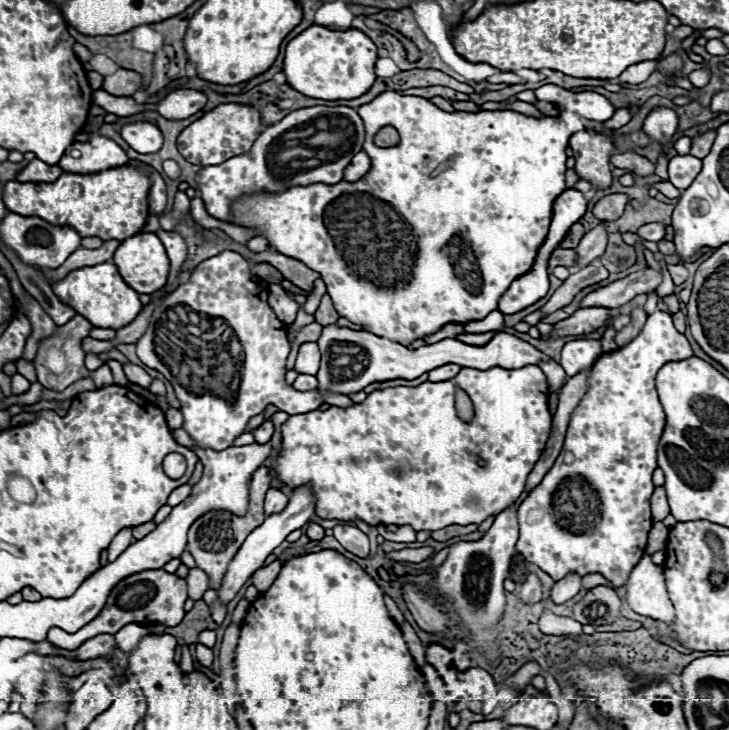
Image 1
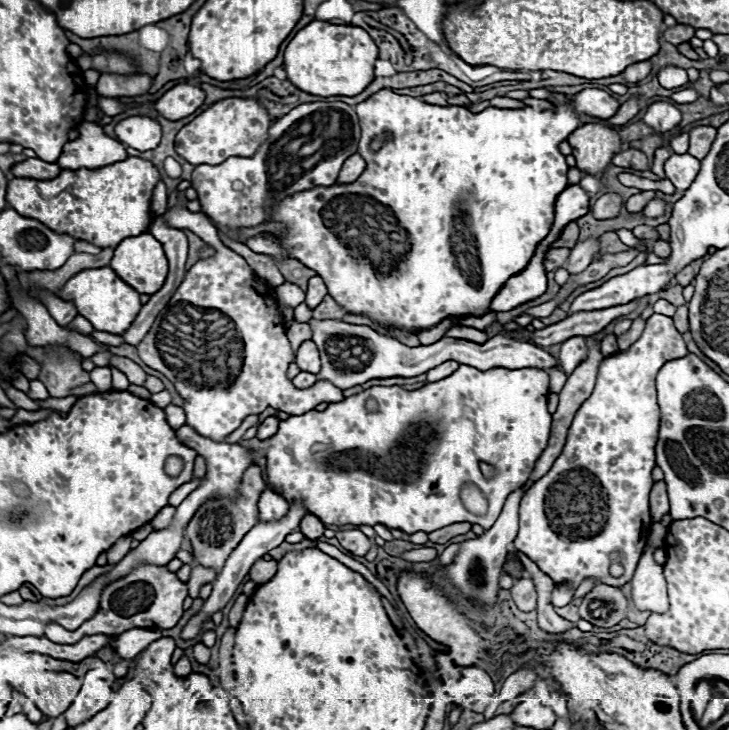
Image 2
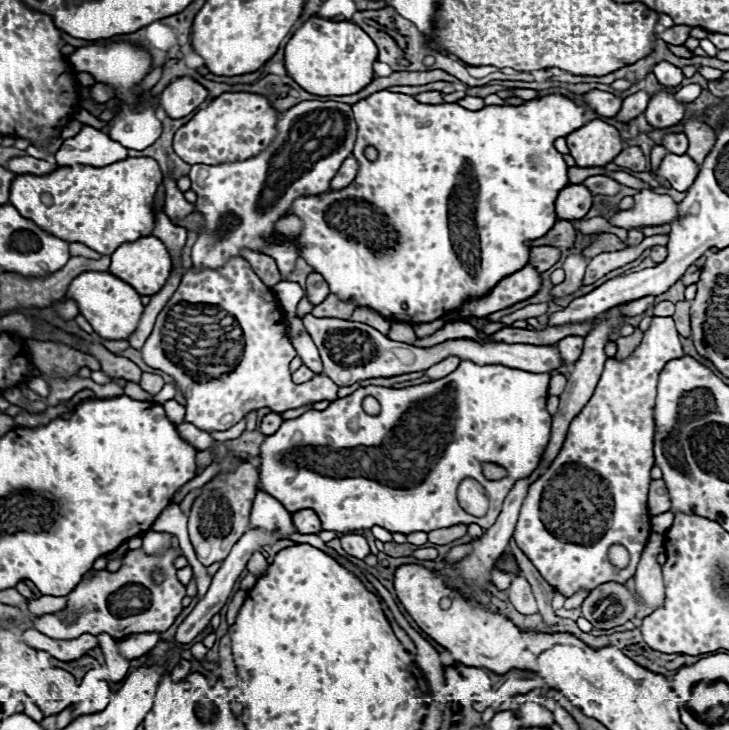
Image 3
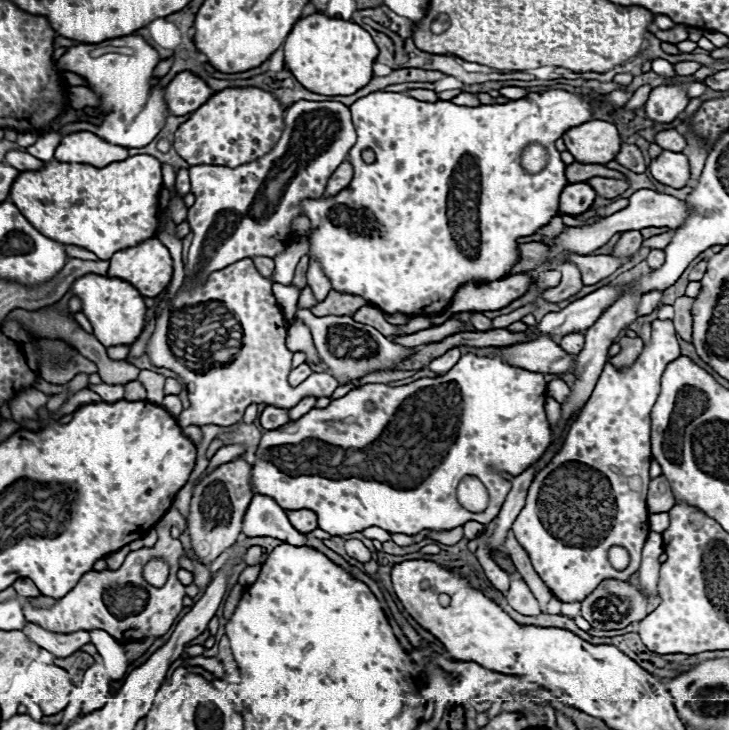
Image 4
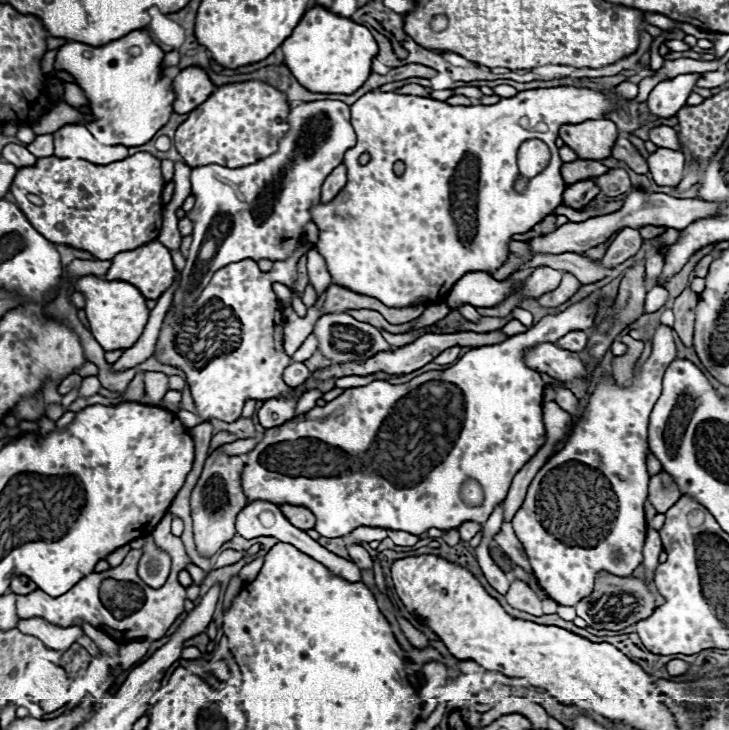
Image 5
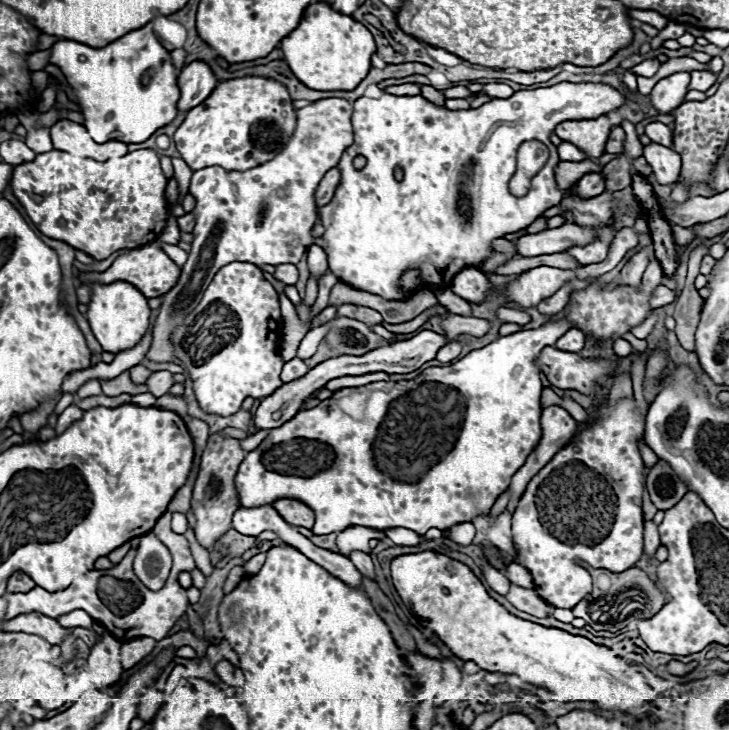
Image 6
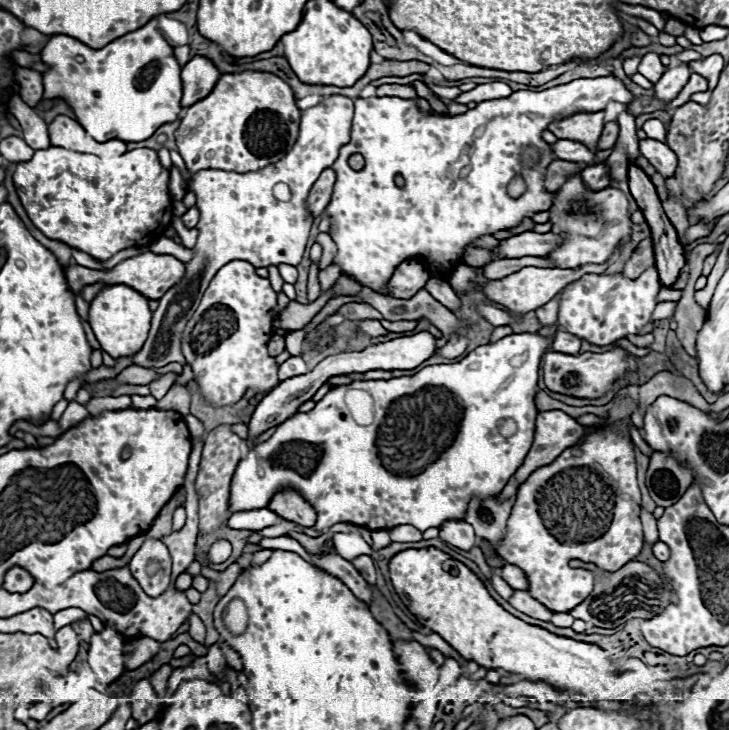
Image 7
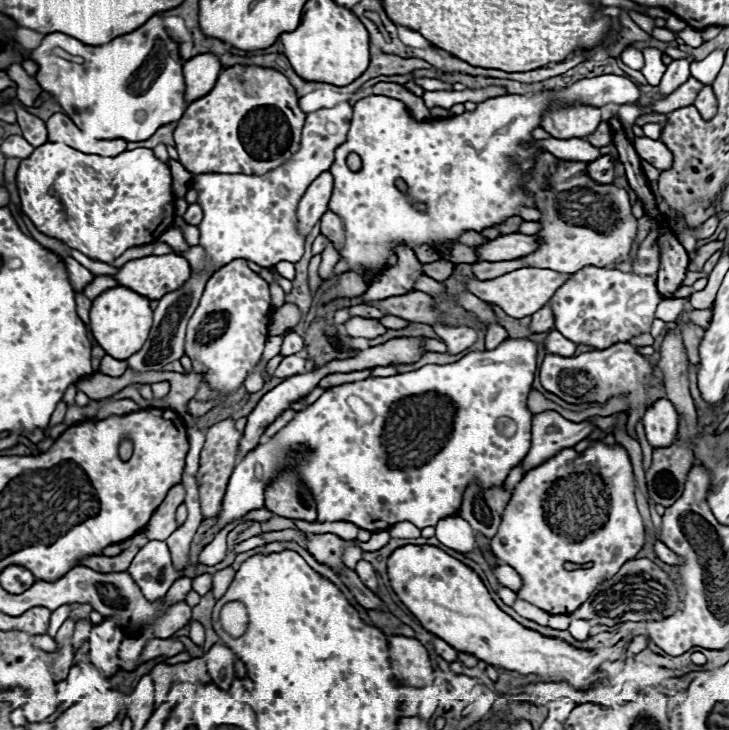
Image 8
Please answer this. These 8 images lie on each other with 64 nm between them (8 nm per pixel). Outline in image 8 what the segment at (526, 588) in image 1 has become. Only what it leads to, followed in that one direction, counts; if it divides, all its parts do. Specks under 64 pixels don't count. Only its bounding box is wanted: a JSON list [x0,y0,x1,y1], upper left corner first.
[512,598,550,626]

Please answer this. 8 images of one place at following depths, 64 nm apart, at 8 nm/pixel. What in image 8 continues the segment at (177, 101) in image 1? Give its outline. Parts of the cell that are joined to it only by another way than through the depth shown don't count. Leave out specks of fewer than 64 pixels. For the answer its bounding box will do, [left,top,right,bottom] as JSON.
[184,54,220,102]

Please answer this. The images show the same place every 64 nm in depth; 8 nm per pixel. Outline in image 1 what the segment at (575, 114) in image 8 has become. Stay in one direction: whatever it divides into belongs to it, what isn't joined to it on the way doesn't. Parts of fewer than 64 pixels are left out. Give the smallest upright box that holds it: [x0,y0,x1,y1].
[570,130,612,190]

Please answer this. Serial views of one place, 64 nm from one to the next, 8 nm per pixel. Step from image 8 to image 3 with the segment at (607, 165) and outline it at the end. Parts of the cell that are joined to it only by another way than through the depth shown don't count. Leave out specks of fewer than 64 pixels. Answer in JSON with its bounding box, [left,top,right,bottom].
[556,184,592,220]

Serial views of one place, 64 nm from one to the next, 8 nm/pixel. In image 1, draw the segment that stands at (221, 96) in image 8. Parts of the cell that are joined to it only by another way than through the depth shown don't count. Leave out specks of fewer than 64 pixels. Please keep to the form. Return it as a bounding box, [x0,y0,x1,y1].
[178,104,262,166]

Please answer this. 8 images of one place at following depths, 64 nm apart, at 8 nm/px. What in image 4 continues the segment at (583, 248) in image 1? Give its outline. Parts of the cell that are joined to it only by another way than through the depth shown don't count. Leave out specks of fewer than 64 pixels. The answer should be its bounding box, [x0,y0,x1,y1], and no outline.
[542,262,584,302]

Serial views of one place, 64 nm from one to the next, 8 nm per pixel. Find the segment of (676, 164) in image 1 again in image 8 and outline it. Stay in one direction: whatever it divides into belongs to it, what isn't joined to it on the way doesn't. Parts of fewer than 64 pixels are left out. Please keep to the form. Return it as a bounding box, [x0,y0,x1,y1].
[634,138,674,170]

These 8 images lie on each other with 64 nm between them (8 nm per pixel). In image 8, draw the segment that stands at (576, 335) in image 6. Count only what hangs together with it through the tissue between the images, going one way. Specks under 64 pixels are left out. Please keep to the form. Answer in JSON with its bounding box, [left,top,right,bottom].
[544,330,576,354]

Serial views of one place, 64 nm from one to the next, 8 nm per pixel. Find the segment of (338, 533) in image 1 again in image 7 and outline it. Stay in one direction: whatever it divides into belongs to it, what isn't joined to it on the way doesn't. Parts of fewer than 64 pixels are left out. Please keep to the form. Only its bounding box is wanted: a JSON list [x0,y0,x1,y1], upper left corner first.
[352,556,376,584]

